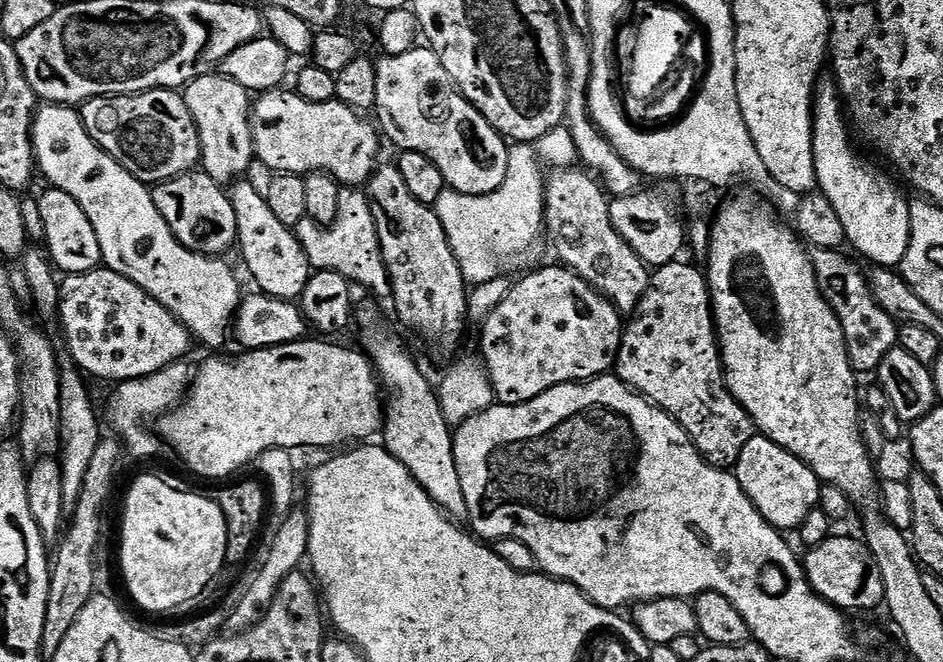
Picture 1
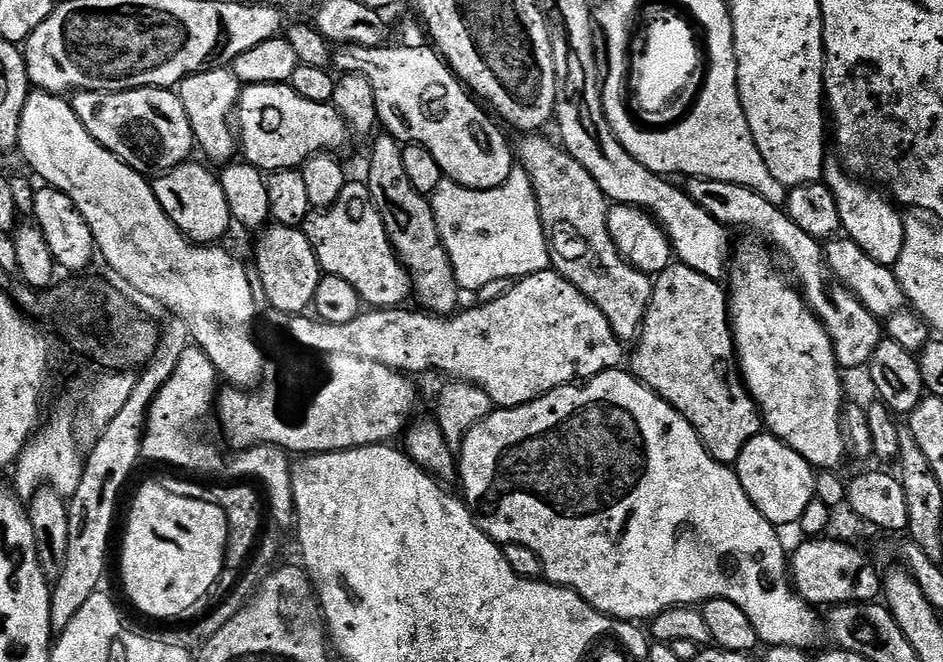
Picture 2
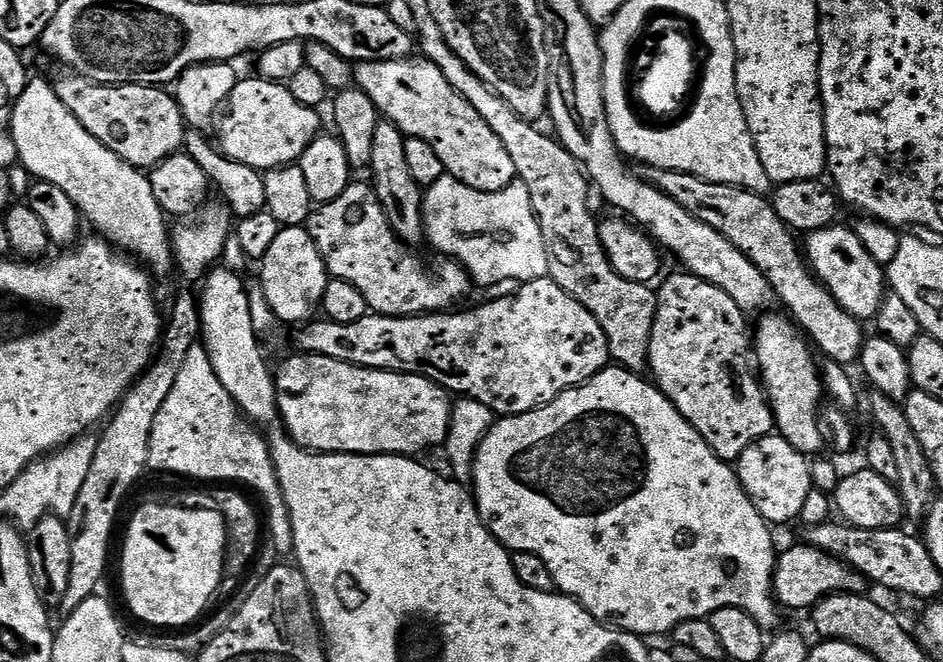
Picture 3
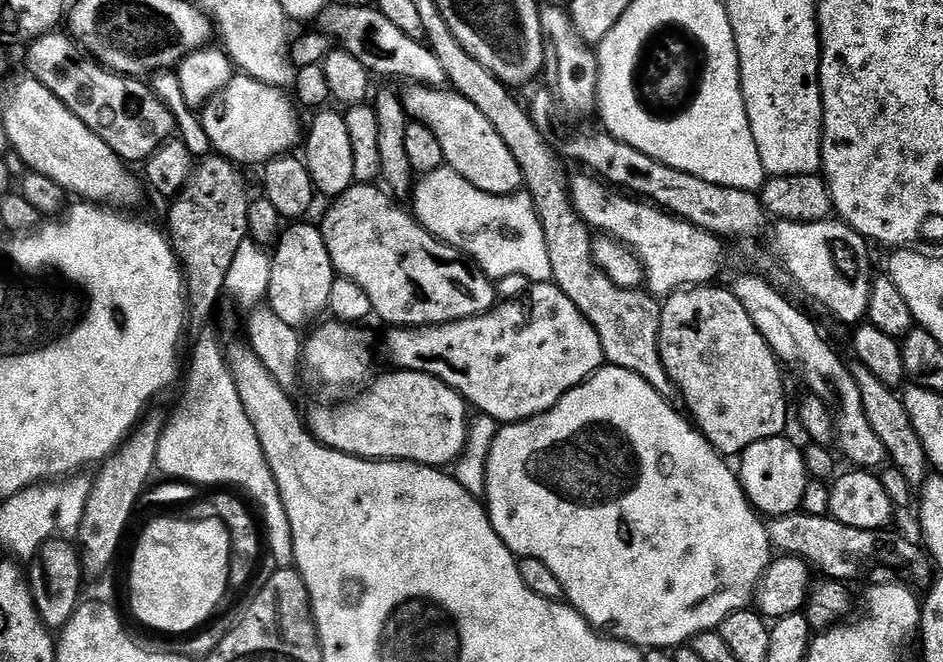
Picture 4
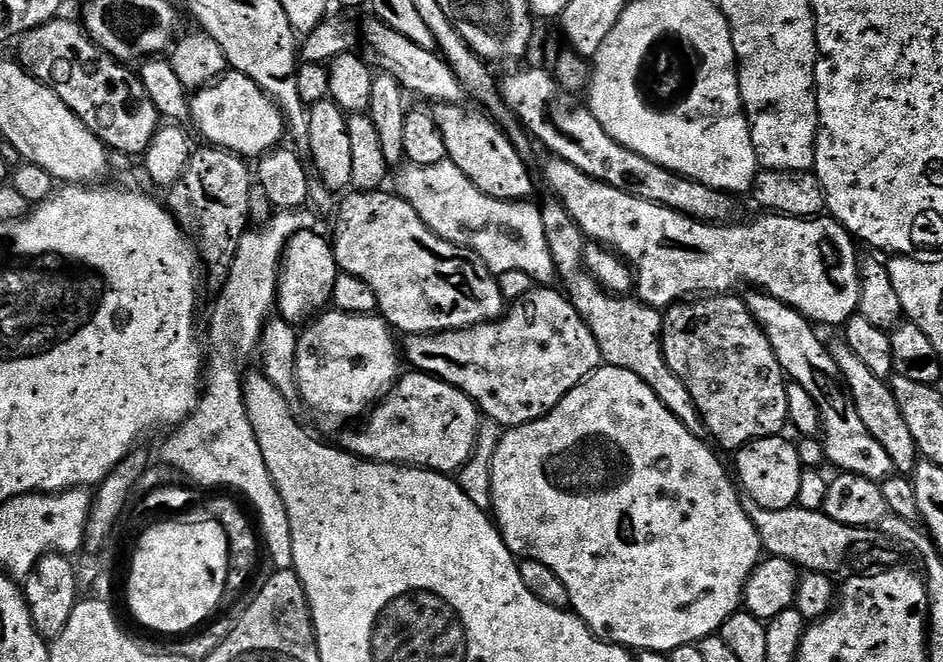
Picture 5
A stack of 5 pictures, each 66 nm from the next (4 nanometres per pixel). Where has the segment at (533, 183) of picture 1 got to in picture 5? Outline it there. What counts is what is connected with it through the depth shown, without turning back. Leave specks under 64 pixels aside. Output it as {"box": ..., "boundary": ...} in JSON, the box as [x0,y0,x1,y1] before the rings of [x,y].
{"box":[399,159,557,286],"boundary":[[[449,159],[434,166],[420,168],[417,164],[408,164],[403,168],[405,169],[400,178],[399,195],[403,196],[407,204],[414,206],[418,218],[426,222],[426,226],[435,236],[457,244],[460,248],[469,248],[474,254],[478,254],[478,258],[482,258],[482,262],[491,272],[530,274],[533,282],[540,286],[551,285],[557,279],[550,246],[546,242],[546,230],[542,226],[542,214],[537,205],[532,205],[532,202],[499,200],[482,194],[482,190],[478,190],[478,186],[474,186],[474,182],[470,182],[470,178],[466,178],[466,174],[462,174],[462,170],[458,170],[458,166],[454,166]]]}

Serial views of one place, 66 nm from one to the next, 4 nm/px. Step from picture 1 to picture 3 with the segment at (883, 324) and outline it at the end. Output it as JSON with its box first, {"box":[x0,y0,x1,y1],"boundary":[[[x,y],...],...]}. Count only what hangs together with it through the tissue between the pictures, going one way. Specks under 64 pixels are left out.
{"box":[642,166,866,366],"boundary":[[[648,166],[643,169],[642,175],[647,184],[674,198],[682,210],[694,214],[694,218],[706,222],[706,226],[718,230],[718,234],[734,242],[734,246],[738,246],[738,250],[742,250],[742,254],[746,254],[750,262],[762,270],[776,291],[777,301],[788,307],[787,315],[796,321],[821,353],[824,351],[828,355],[831,363],[852,366],[859,361],[866,339],[865,325],[853,318],[833,298],[830,290],[816,279],[816,273],[802,251],[801,241],[800,244],[796,241],[799,240],[797,233],[788,228],[782,218],[778,218],[771,199],[759,196],[757,192],[748,192],[737,184],[715,184],[689,172]]]}

